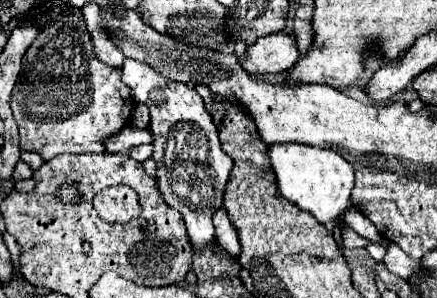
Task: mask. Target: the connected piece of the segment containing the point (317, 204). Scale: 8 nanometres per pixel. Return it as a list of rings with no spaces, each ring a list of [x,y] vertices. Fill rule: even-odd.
[[[275,143],[269,147],[269,157],[273,171],[277,175],[277,185],[281,195],[293,205],[309,211],[327,229],[333,229],[339,215],[343,215],[351,205],[353,191],[353,167],[333,149],[321,149],[299,143]]]

